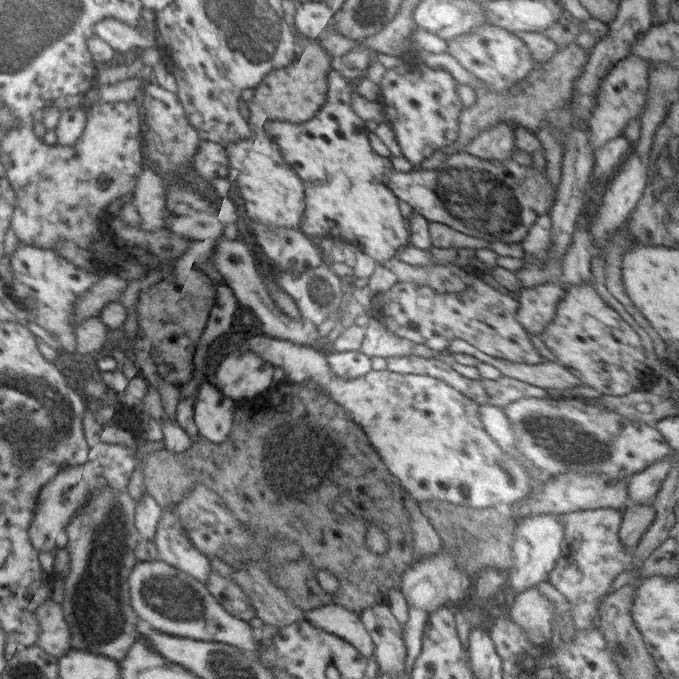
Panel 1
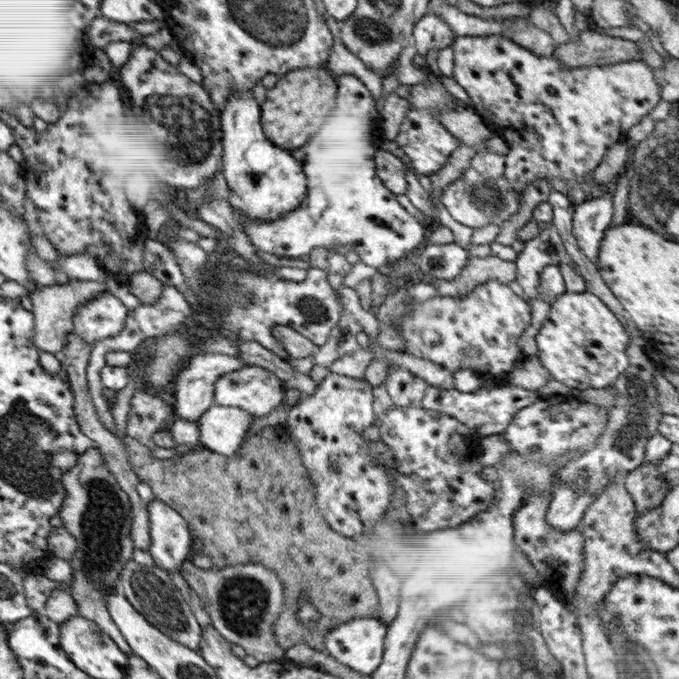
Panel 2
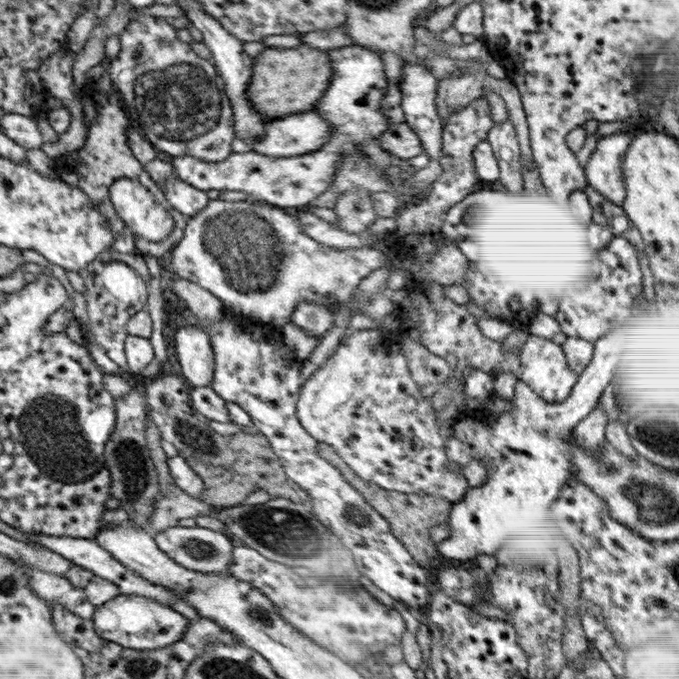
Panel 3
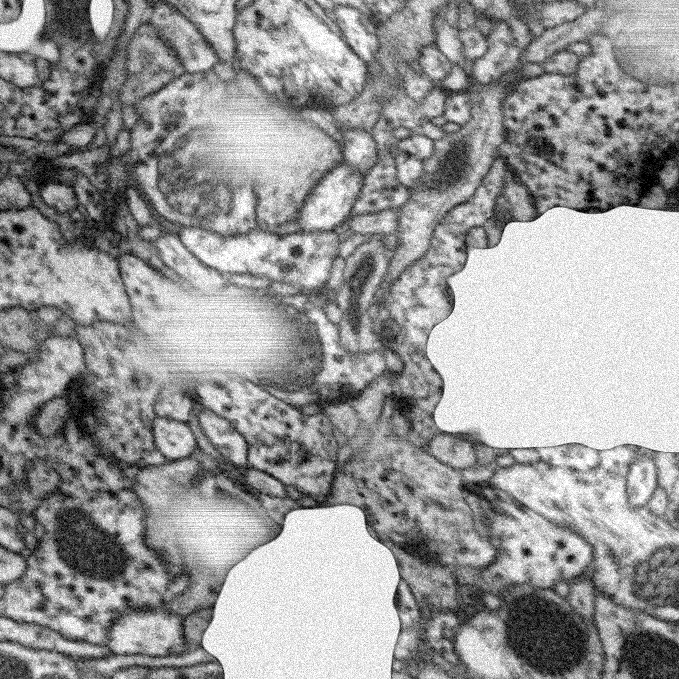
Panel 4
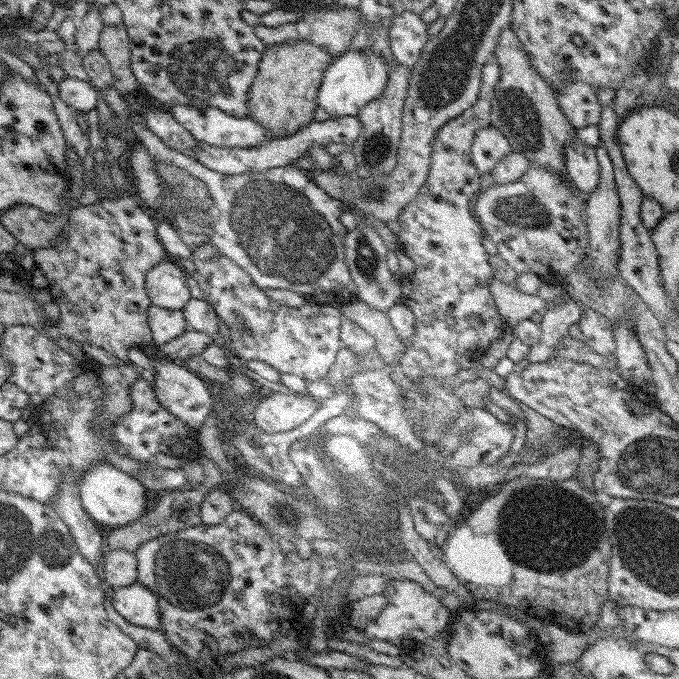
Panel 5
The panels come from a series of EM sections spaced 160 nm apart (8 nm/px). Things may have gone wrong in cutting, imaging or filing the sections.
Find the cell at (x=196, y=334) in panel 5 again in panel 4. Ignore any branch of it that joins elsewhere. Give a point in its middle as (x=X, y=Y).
(x=157, y=486)

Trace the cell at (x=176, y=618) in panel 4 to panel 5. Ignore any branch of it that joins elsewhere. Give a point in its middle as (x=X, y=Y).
(x=108, y=495)

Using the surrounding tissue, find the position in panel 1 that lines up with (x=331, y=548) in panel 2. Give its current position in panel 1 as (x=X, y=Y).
(x=333, y=515)

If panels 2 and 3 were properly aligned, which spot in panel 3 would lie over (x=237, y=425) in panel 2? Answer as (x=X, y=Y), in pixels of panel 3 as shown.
(x=246, y=402)

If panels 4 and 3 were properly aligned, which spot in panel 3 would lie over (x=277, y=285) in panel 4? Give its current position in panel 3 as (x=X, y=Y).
(x=253, y=191)

